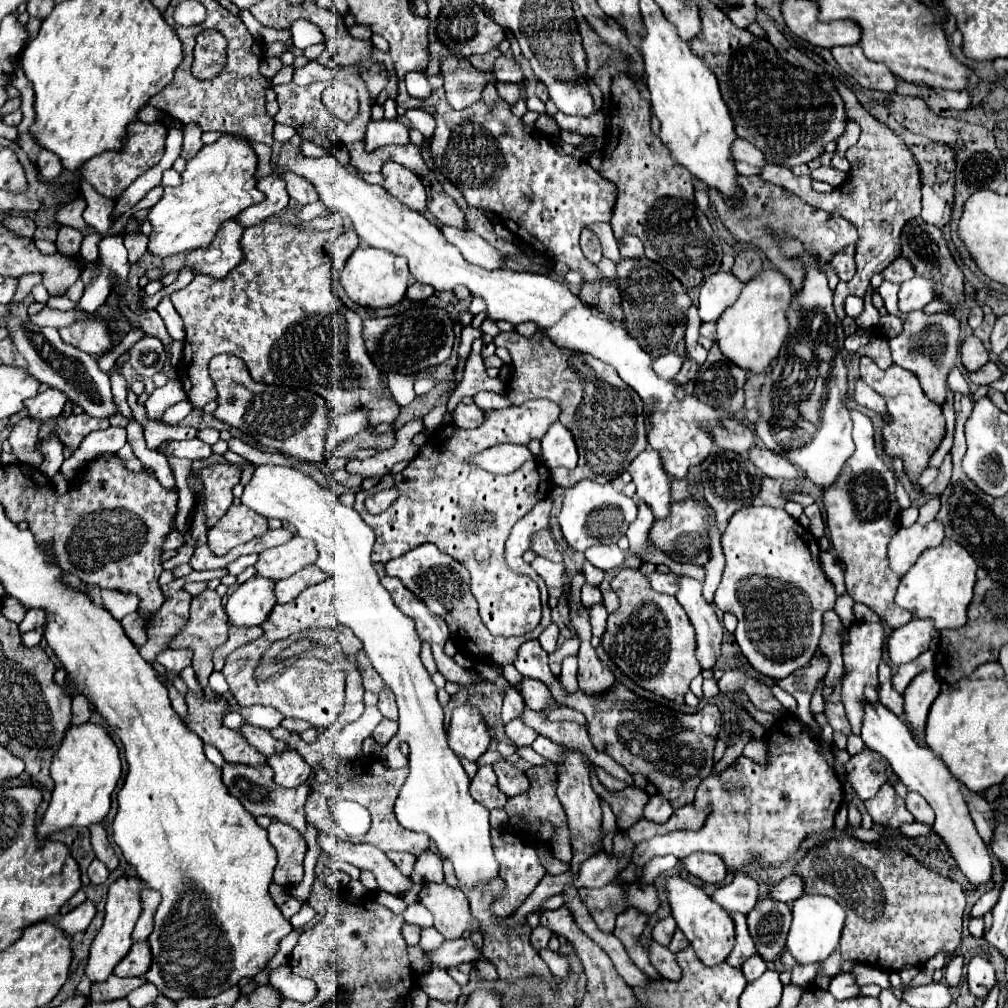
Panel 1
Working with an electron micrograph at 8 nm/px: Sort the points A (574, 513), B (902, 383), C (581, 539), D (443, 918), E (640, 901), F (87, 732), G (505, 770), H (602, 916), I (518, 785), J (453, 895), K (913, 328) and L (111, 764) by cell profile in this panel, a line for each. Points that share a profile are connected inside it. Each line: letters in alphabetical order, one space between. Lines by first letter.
A C
B
D J
E H
F L
G I
K

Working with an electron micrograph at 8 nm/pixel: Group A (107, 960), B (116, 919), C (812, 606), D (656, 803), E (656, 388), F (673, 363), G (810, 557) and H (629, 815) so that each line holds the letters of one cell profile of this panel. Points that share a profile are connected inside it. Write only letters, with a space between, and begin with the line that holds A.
A B
C G
D
E
F
H

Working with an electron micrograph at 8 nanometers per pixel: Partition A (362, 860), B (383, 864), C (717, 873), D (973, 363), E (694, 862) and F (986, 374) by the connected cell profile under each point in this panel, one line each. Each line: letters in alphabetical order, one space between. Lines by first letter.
A B
C E
D
F

